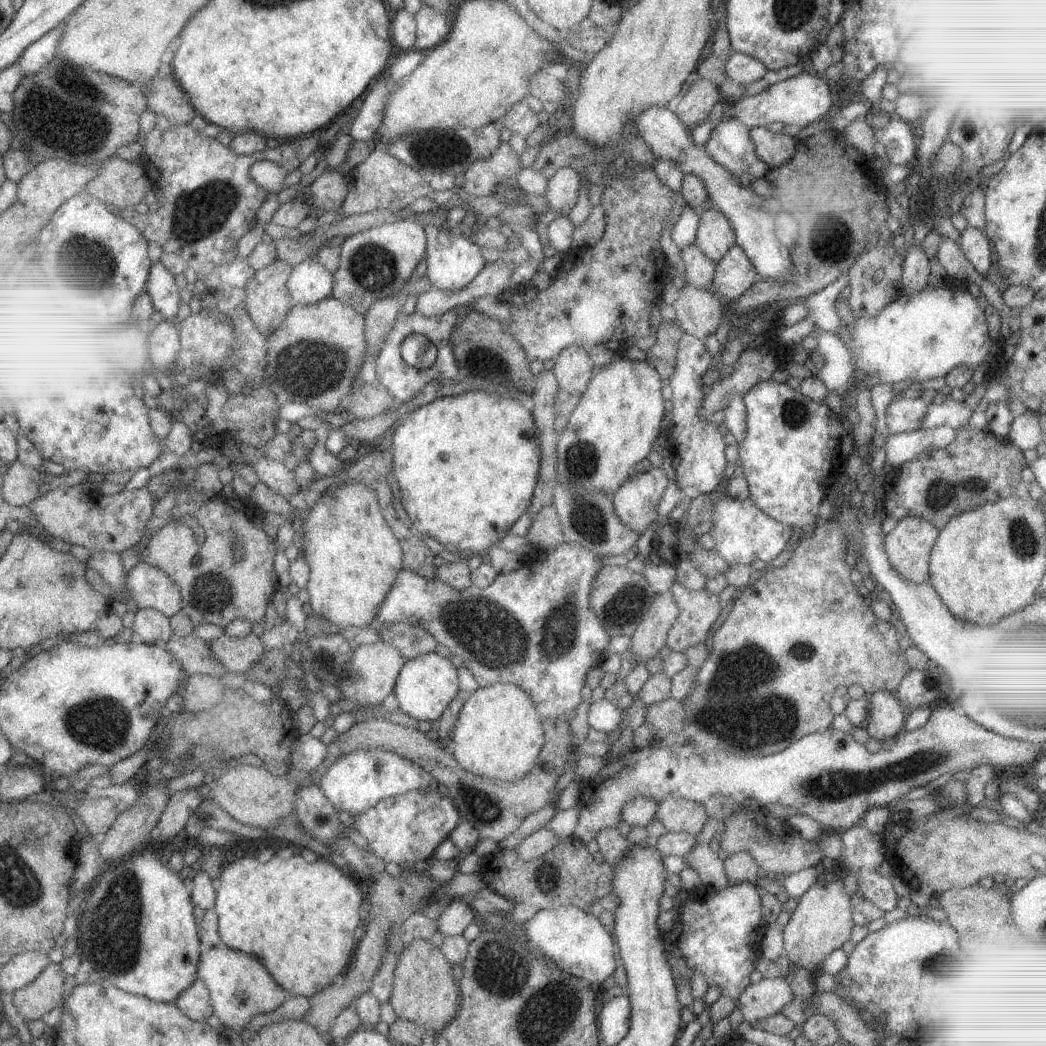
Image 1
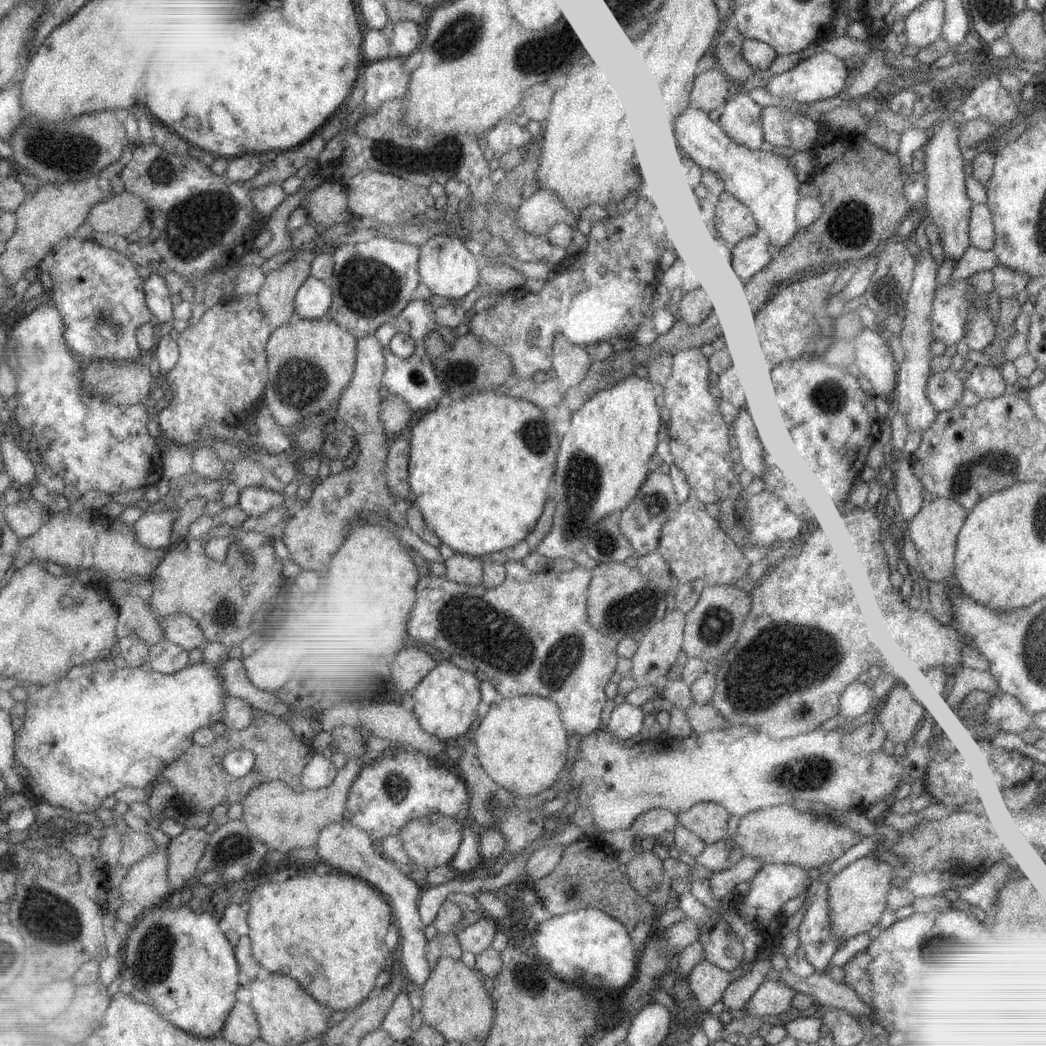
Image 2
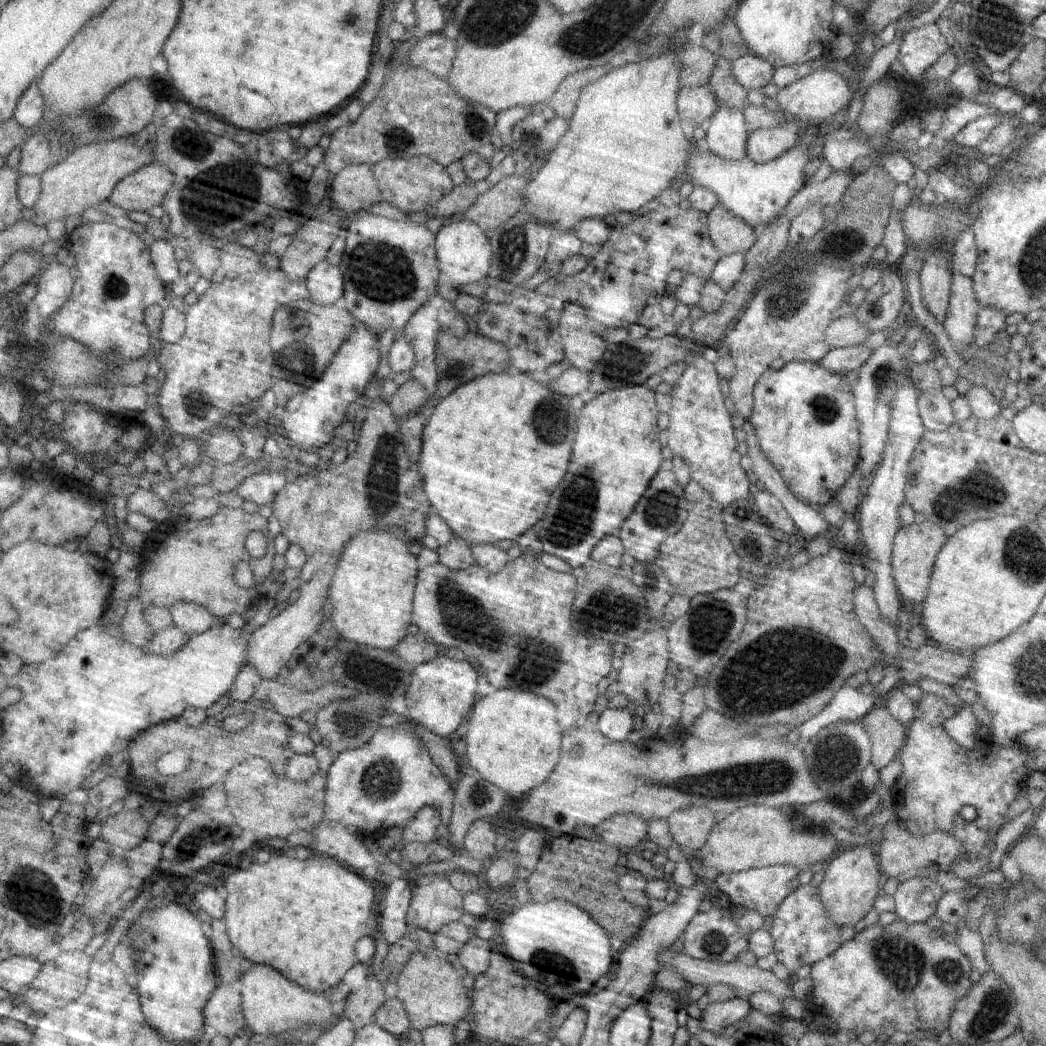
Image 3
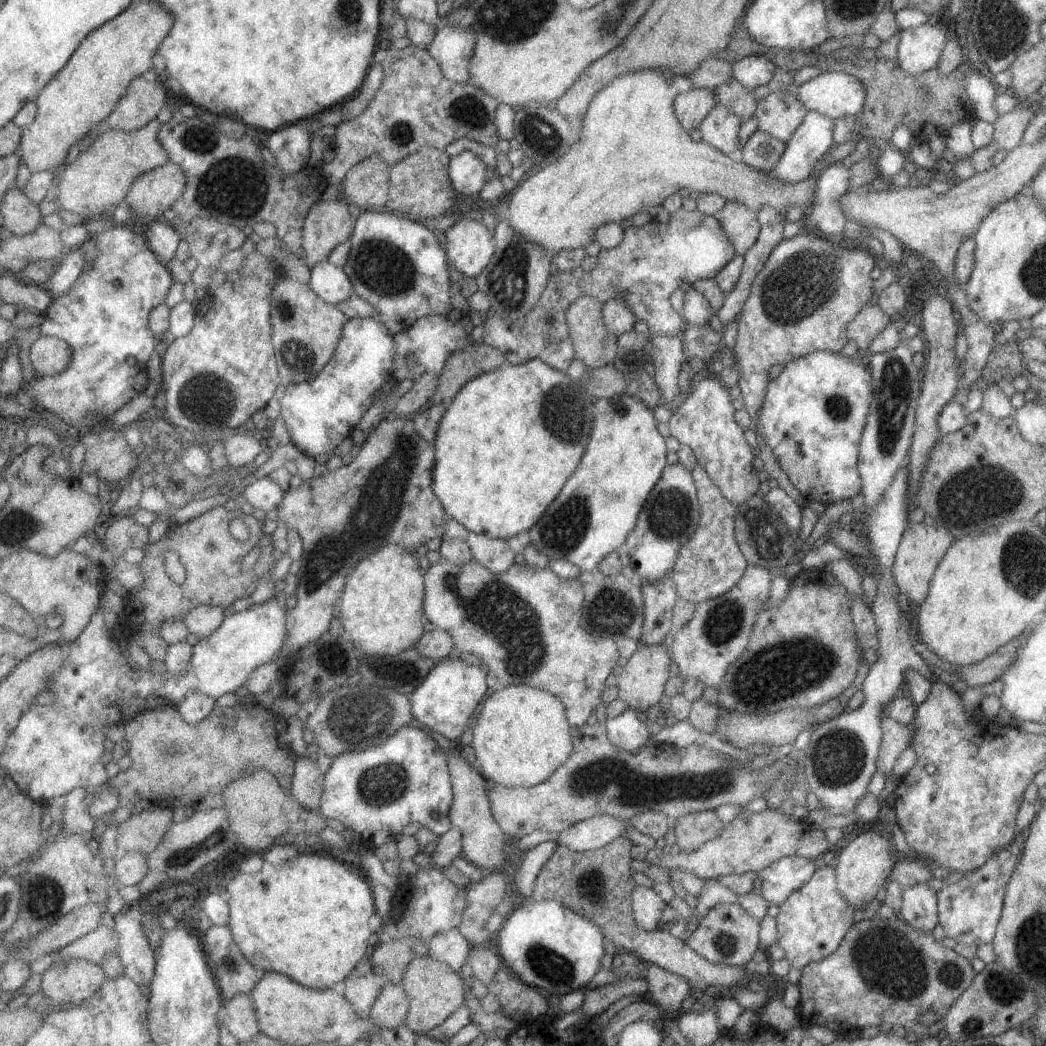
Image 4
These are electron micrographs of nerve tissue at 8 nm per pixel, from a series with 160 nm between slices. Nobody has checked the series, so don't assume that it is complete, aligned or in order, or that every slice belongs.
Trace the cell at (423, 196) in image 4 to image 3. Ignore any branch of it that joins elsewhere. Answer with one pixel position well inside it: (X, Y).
(413, 184)

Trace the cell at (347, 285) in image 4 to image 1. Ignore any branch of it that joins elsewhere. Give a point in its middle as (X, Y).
(309, 283)

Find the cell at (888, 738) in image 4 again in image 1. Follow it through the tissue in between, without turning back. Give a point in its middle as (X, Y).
(886, 718)

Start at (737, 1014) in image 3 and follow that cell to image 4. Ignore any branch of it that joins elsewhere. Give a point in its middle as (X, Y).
(702, 1030)

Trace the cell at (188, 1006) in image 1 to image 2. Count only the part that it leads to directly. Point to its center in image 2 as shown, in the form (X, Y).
(241, 1027)

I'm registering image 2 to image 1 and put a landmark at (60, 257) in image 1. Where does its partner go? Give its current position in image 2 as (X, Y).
(54, 286)

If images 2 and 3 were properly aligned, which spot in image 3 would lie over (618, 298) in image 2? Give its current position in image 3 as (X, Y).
(628, 293)

